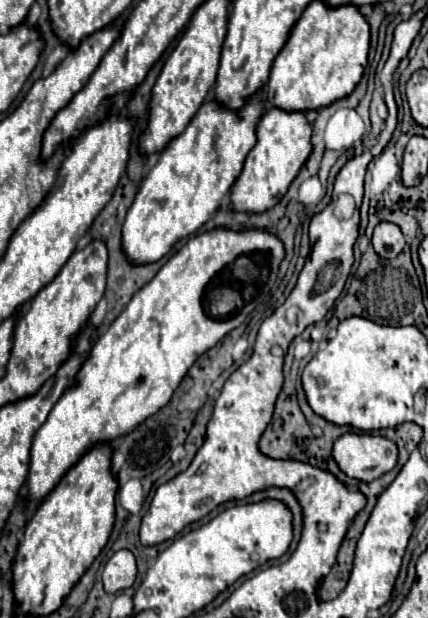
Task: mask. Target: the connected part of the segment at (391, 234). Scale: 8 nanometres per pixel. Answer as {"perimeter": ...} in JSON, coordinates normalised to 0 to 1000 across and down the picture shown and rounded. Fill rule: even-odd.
{"perimeter":[[[890,358],[871,377],[871,400],[886,416],[923,419],[946,400],[946,387],[942,387],[937,371],[923,361]]]}

